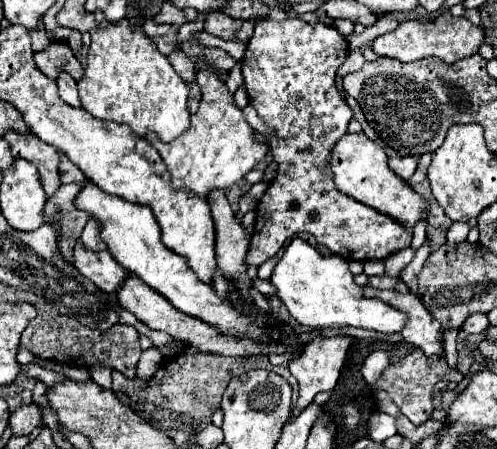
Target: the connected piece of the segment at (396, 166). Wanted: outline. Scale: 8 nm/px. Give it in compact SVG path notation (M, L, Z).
M415 155L393 157L393 159L389 159L389 167L391 167L397 175L401 175L401 179L407 181L407 179L415 173L415 169L417 169L417 157L415 157Z

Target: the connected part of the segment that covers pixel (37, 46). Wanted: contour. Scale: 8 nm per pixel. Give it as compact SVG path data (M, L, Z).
M41 27L39 31L31 31L31 41L33 41L33 51L37 53L37 51L43 51L49 43L51 43L51 39L47 37L47 33L45 33L45 29Z

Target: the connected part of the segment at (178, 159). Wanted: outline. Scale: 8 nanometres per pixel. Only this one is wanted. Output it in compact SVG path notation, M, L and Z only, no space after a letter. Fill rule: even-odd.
M197 71L197 83L201 85L203 99L197 113L191 115L191 127L171 143L163 143L155 133L147 135L147 139L151 139L151 145L163 157L171 173L173 187L185 187L207 197L209 191L229 189L235 181L243 179L253 165L267 155L269 147L253 135L251 125L243 117L243 109L235 105L233 93L229 93L225 81L219 79L215 71Z

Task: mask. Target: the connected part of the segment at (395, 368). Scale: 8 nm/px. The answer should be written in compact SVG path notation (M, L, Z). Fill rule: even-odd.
M415 349L411 355L407 355L405 359L401 359L401 363L391 365L389 369L385 369L383 377L371 385L371 389L385 389L389 393L389 397L395 401L395 405L399 407L399 411L413 423L413 425L423 425L431 413L433 413L433 395L437 391L437 383L439 381L447 381L447 383L461 383L463 381L463 373L459 373L457 369L451 369L447 365L445 359L441 357L427 357L422 350Z

